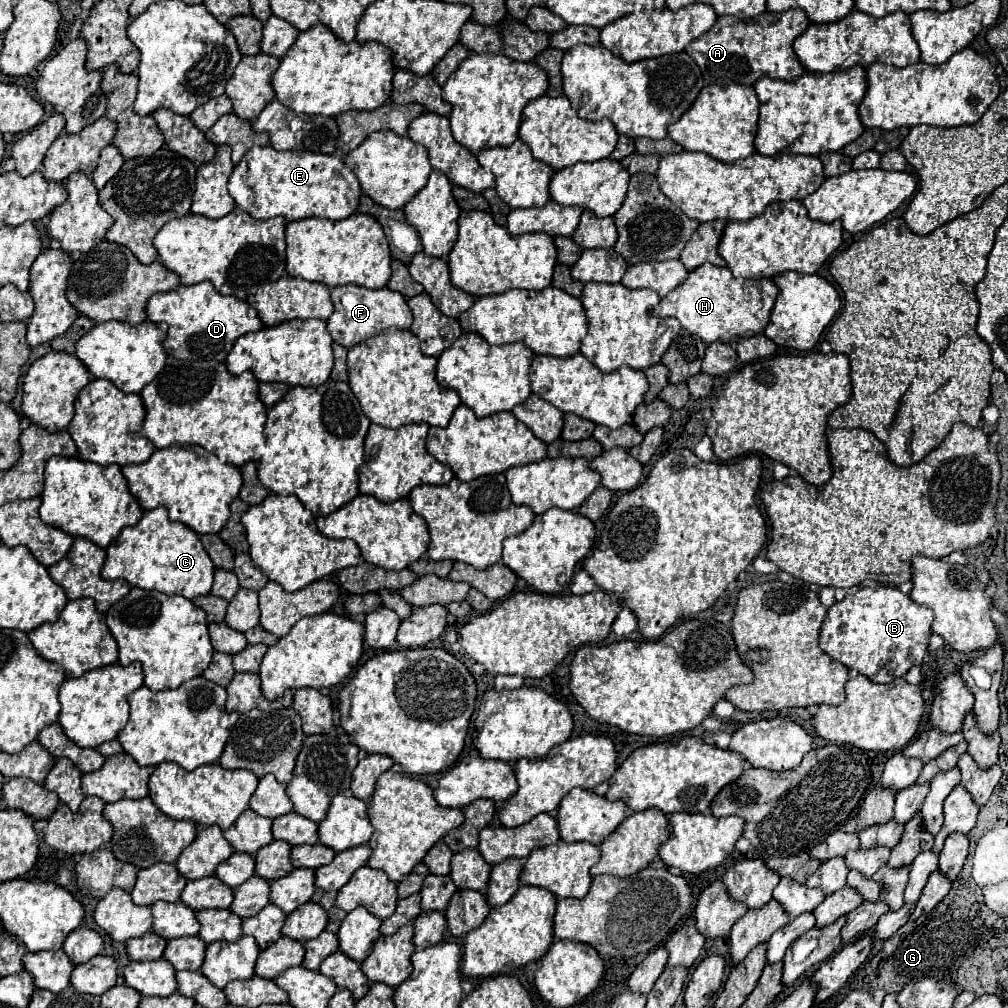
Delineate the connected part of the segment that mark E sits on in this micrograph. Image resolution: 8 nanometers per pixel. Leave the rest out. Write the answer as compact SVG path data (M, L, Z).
M272 146L250 148L242 162L234 168L228 190L236 200L236 206L256 220L284 216L288 222L312 216L328 220L348 218L358 210L362 196L358 178L340 156L298 150L280 152Z

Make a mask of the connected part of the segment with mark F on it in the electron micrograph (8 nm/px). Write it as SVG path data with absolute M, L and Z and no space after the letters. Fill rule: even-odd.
M356 284L336 286L332 290L332 303L334 312L328 318L328 332L330 332L332 340L344 348L354 348L362 340L374 338L388 328L408 330L414 320L406 298L400 292L390 292L388 288L368 290L368 288L362 288Z

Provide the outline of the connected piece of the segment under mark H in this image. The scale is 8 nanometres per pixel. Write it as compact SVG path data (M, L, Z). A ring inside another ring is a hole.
M702 264L690 272L688 280L682 282L674 292L660 300L654 308L654 316L658 318L678 318L682 328L700 336L706 344L712 342L736 342L740 338L750 338L762 334L770 312L778 298L778 286L772 278L758 276L756 278L736 278L728 268L720 268L714 264Z

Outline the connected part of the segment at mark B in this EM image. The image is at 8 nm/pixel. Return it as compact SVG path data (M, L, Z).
M878 586L848 592L844 600L836 602L822 624L820 648L834 660L858 670L878 684L886 684L904 676L912 666L920 666L926 650L934 610L916 604L898 588Z

